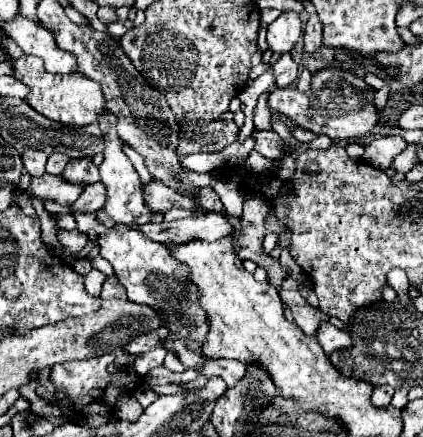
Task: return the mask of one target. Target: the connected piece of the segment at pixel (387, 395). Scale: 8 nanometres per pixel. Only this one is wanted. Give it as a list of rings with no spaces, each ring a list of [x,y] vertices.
[[[375,387],[373,395],[371,395],[371,403],[375,403],[375,407],[387,407],[391,403],[391,397],[393,397],[395,389],[393,387]]]

